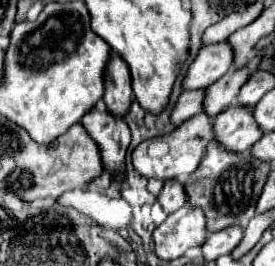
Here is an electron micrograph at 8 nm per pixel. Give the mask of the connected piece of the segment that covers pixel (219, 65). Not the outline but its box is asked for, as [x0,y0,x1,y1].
[182,42,232,90]

